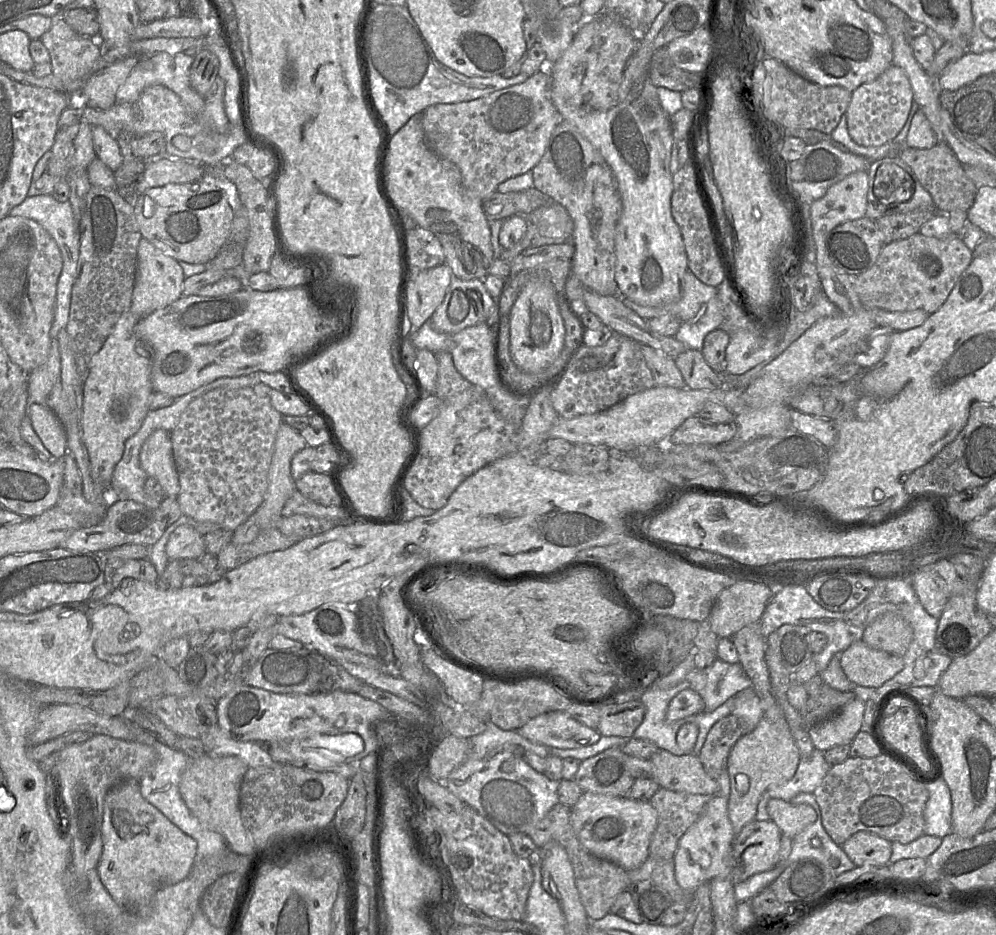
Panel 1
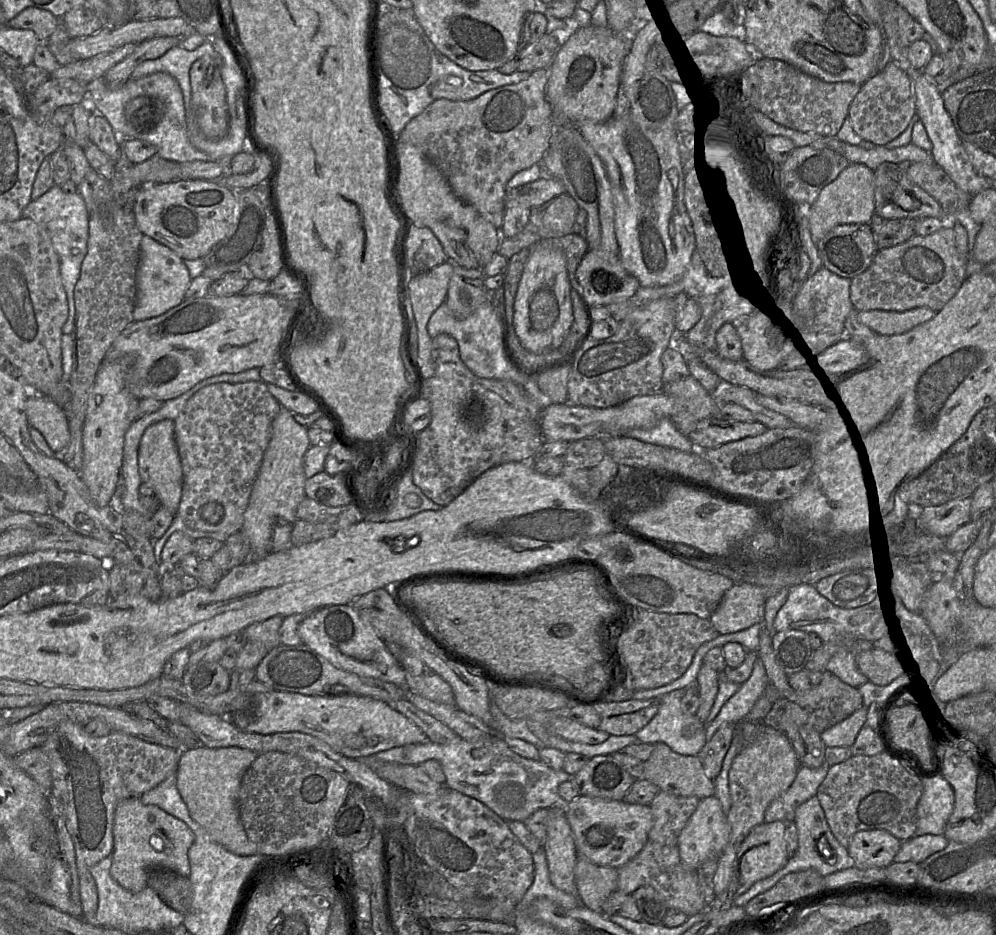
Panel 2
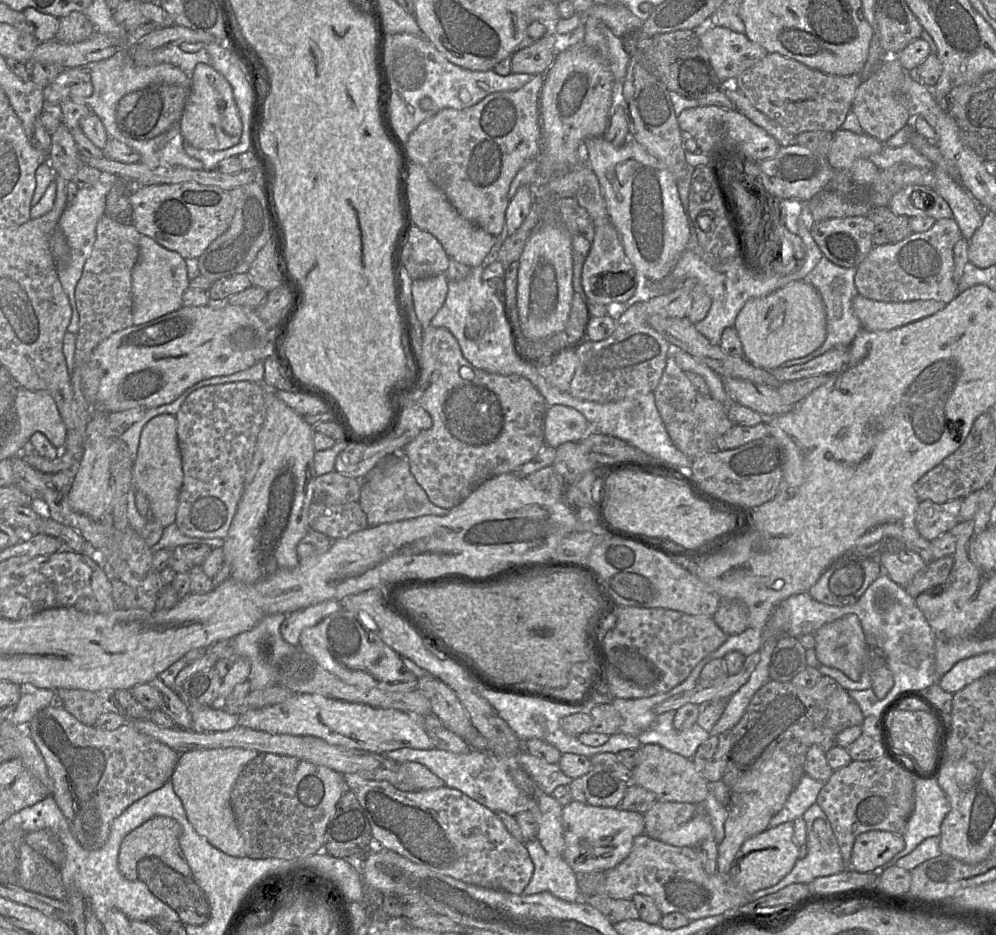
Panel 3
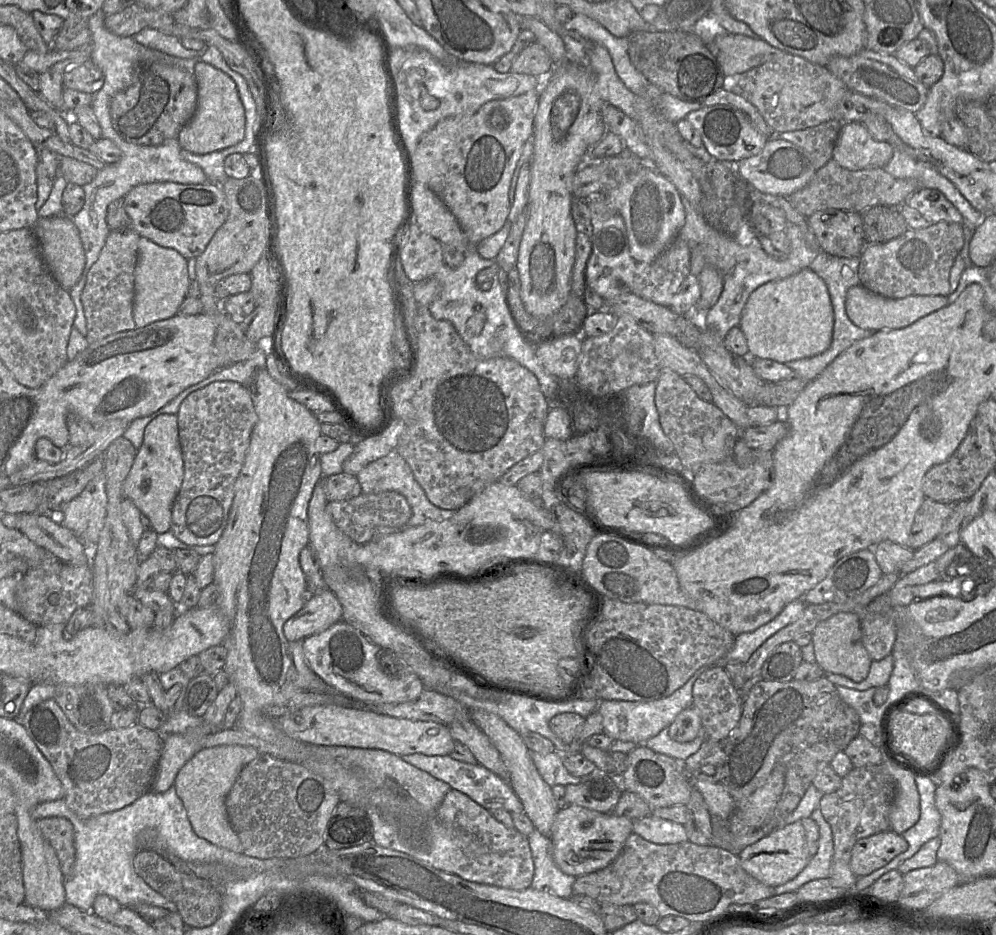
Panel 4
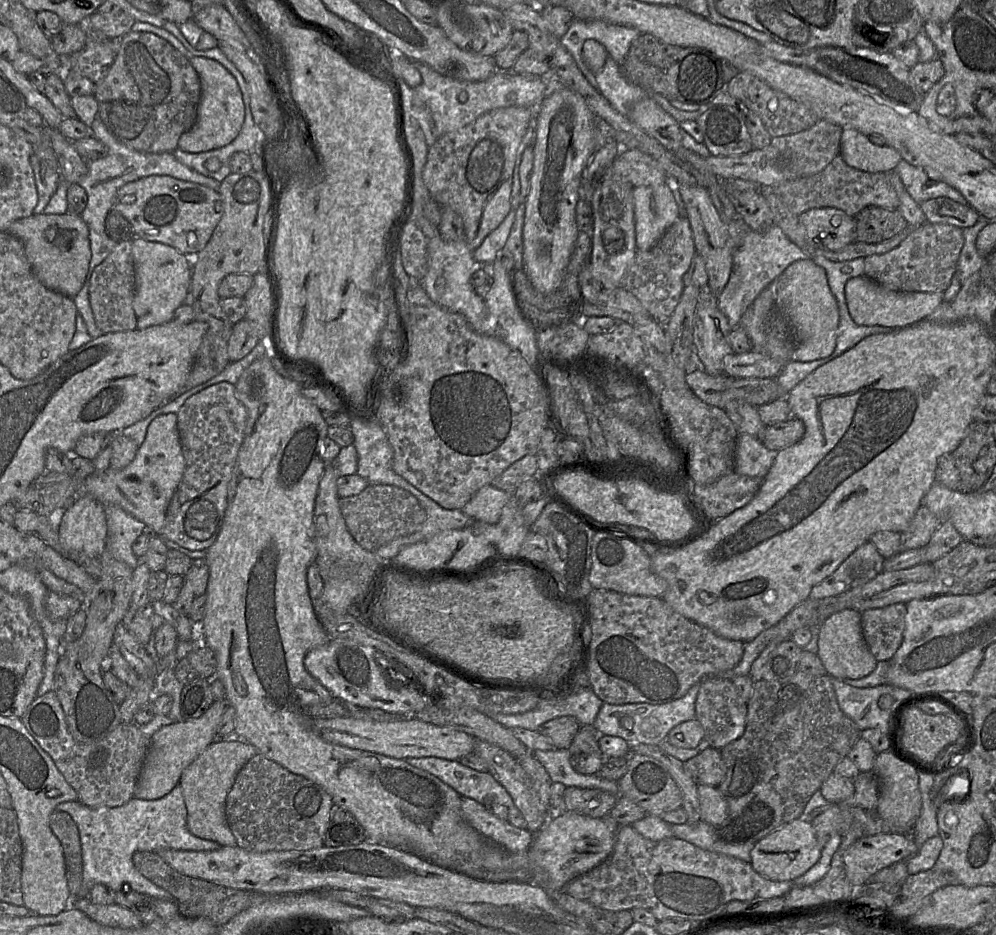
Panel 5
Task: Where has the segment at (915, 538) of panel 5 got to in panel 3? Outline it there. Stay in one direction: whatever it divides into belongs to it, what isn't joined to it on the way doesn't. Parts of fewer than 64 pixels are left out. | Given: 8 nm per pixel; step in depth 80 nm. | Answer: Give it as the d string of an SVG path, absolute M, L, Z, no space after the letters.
M955 499L944 503L930 500L919 502L915 525L918 533L927 541L954 528L959 523L959 513L963 499Z

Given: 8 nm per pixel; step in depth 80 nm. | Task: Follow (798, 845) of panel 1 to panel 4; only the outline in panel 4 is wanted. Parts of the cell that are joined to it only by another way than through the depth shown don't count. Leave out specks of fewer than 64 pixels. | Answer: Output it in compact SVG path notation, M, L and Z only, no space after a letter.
M816 808L810 817L819 827L818 850L795 878L774 888L775 895L796 892L809 881L828 878L830 874L831 861L834 854L834 839L831 826L819 808Z

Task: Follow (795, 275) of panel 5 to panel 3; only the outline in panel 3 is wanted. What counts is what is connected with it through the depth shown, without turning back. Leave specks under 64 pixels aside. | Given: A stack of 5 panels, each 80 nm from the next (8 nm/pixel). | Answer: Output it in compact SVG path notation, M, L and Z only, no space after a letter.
M803 280L793 281L766 296L748 300L733 327L742 343L743 357L764 370L772 370L788 360L811 354L824 343L827 334L821 296Z

